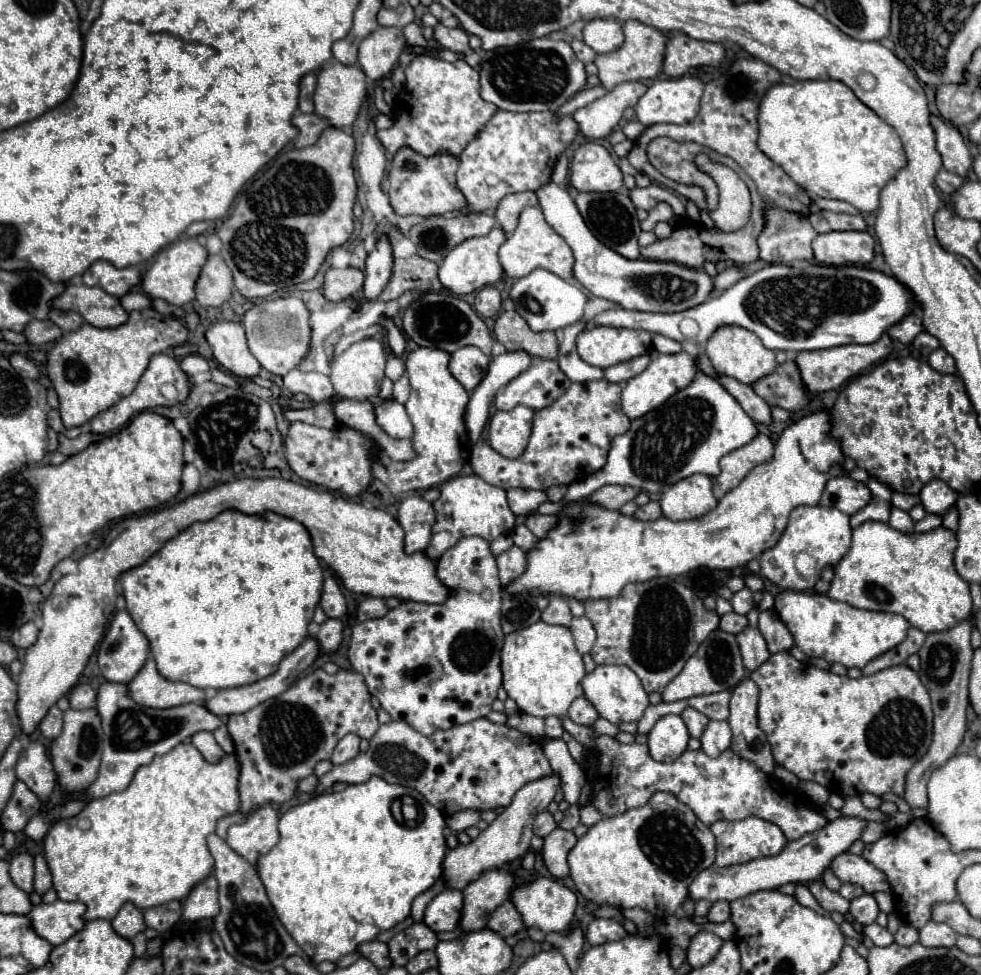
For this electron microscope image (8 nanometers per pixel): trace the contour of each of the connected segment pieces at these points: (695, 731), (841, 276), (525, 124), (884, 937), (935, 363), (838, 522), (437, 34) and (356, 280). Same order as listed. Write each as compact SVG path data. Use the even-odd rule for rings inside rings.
M688 707L682 713L682 721L686 723L686 727L688 727L688 731L690 731L692 737L700 737L702 731L704 731L704 727L706 727L706 723L708 723L708 717L702 715L700 711Z
M810 263L806 267L796 265L766 265L754 273L744 275L740 281L736 281L730 289L726 289L720 297L708 299L706 303L692 307L690 311L680 313L644 313L644 311L626 311L622 307L608 309L600 313L596 319L586 323L586 329L594 327L628 327L628 329L644 329L650 333L658 333L664 337L670 337L674 341L686 340L704 343L720 325L738 325L752 333L756 333L762 343L776 351L814 351L814 349L830 349L838 345L848 343L876 343L882 333L898 323L906 311L914 311L918 307L916 299L912 297L910 289L902 285L894 275L886 275L876 269L868 269L862 265L818 265Z
M496 111L494 117L478 131L478 135L466 145L460 153L460 167L458 167L458 189L464 193L468 207L480 209L496 209L500 199L508 193L518 191L538 191L542 185L550 181L552 167L558 155L574 141L578 127L572 117L564 117L562 121L554 119L552 111L544 113L510 113L510 111Z
M878 923L864 925L864 927L862 927L862 933L864 933L866 937L870 937L870 939L874 941L874 945L878 945L878 947L886 947L886 945L894 943L894 935L888 933L884 927L880 927Z
M942 347L936 349L930 357L928 357L930 367L934 367L938 373L956 373L956 363L954 357L950 357Z
M822 505L796 507L790 513L790 521L788 521L780 541L760 555L760 567L762 567L760 575L766 577L768 581L772 581L774 585L778 585L780 589L810 591L814 587L814 581L810 581L806 577L812 577L816 573L816 561L818 561L818 573L826 565L836 565L844 557L844 553L850 549L850 537L852 537L852 527L850 527L848 515L844 515L842 511L838 511L834 507L822 507ZM794 557L796 557L796 567L794 567Z
M436 25L434 27L434 41L444 49L450 49L450 51L462 55L462 59L470 67L478 67L480 65L480 55L468 45L468 33L464 29L460 29L460 27L448 29L444 25Z
M354 267L346 269L328 269L324 281L324 297L328 301L342 301L362 291L364 273Z

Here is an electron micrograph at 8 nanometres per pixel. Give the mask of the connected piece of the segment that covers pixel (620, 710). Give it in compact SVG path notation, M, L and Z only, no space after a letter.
M598 665L592 673L582 679L582 689L586 699L596 707L598 715L610 723L632 723L644 715L648 703L648 693L644 691L640 679L634 671L624 665Z

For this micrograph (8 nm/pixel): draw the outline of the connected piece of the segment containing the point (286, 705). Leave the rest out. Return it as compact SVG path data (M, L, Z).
M316 669L306 677L298 679L280 697L268 699L246 713L230 715L226 721L226 727L234 739L236 757L240 763L240 785L238 785L240 801L242 801L240 809L242 813L248 813L266 803L288 801L296 793L296 783L312 775L312 769L318 761L330 759L332 749L344 735L354 733L362 739L370 739L378 729L378 717L374 707L370 705L370 693L360 673L340 669L338 673L328 675L324 673L324 669Z

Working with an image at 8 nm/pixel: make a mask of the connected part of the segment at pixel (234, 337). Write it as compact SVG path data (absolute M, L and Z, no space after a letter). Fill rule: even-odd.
M216 321L206 333L206 341L212 349L214 359L232 375L248 379L260 373L260 363L248 351L240 323Z

